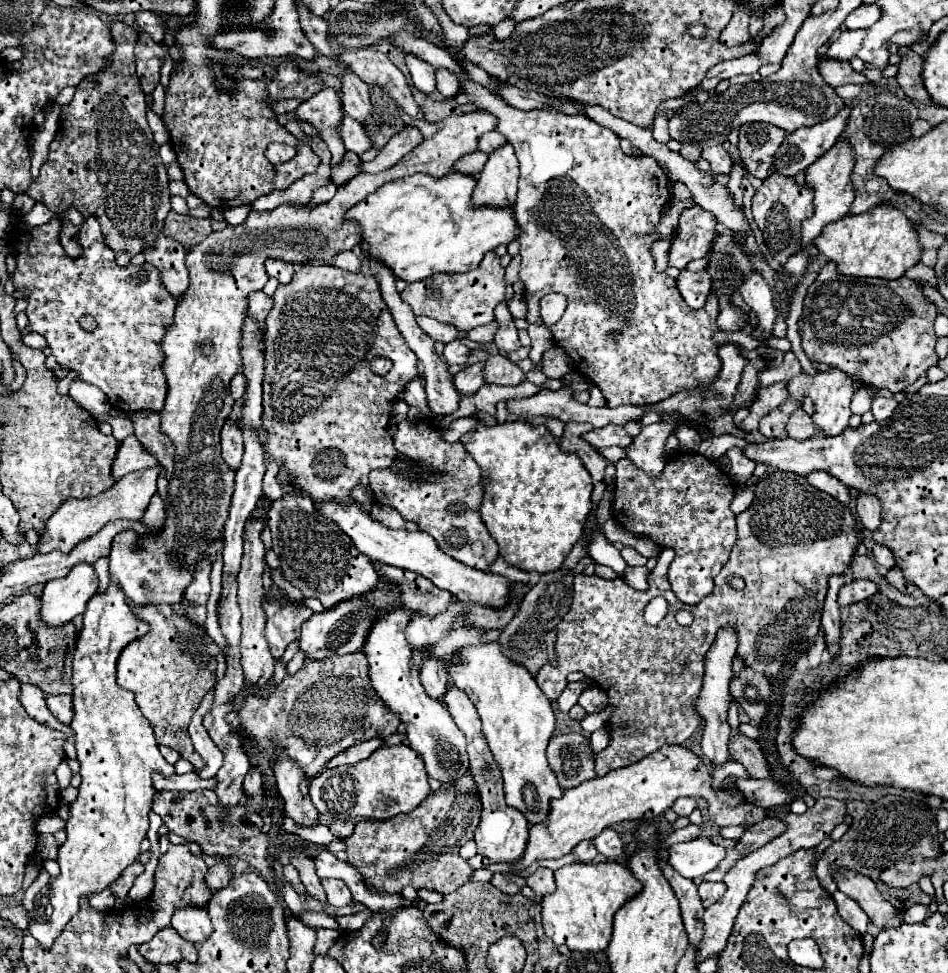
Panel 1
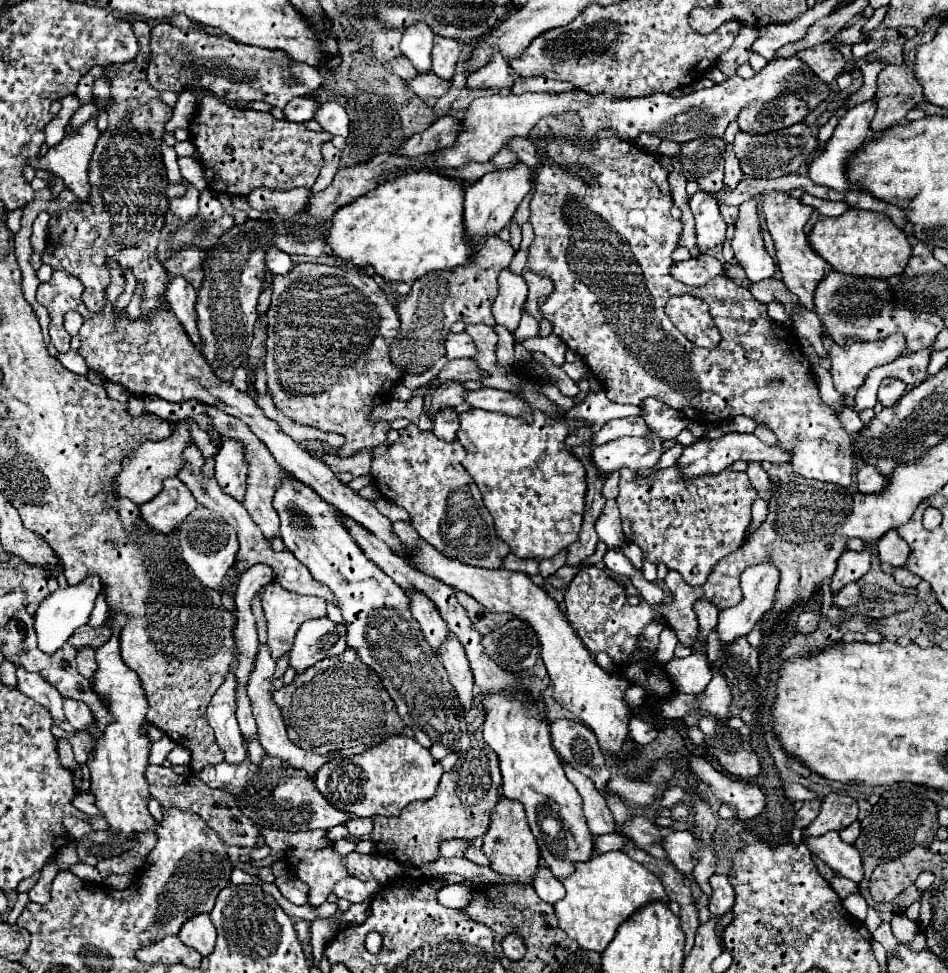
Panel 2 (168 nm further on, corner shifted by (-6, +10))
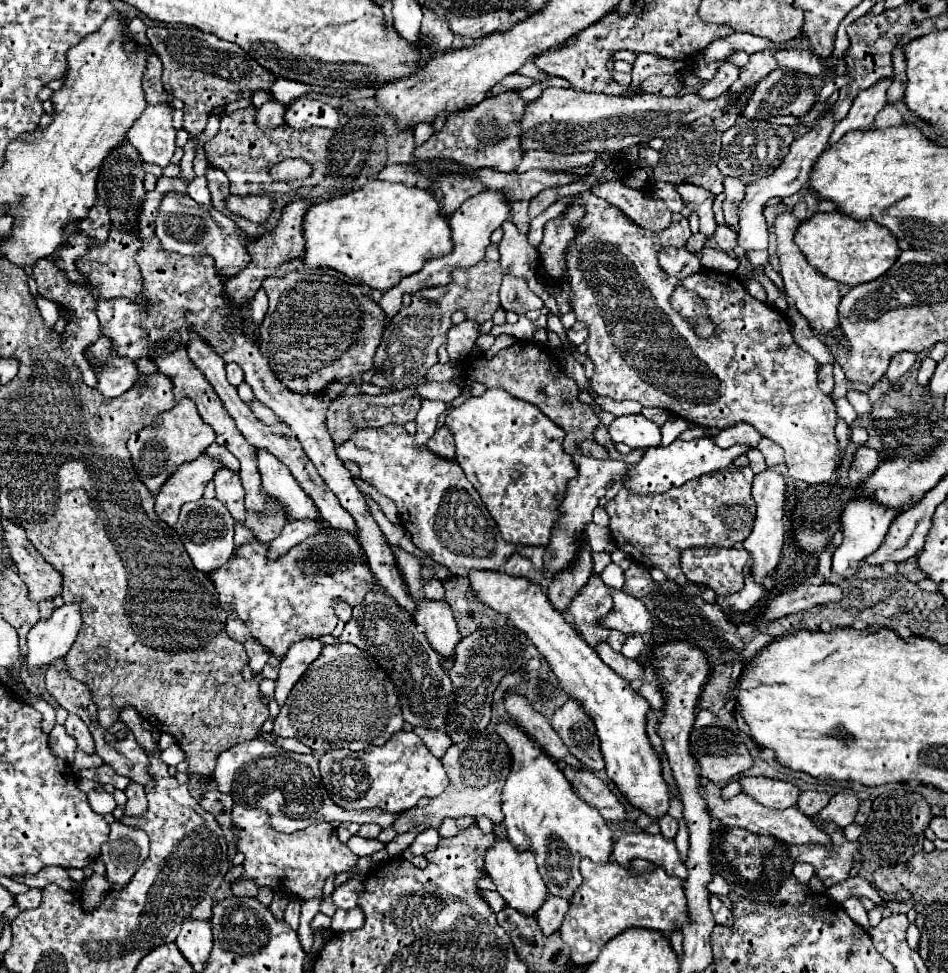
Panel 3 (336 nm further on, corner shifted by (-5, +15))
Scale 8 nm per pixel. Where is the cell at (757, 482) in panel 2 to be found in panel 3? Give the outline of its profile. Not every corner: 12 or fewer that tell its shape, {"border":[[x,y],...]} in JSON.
{"border":[[755,475],[757,517],[743,547],[749,577],[763,585],[785,543],[785,479]]}

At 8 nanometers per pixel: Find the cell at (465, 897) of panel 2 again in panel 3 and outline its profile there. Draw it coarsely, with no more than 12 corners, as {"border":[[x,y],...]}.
{"border":[[483,891],[481,897],[497,913],[505,901],[497,891]]}

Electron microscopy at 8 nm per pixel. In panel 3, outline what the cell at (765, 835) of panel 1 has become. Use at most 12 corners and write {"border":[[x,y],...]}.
{"border":[[803,791],[797,807],[807,815],[817,815],[829,795],[819,791]]}

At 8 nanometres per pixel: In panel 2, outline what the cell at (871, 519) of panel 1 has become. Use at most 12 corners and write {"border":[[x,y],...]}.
{"border":[[874,466],[858,470],[858,490],[880,492],[886,478]]}

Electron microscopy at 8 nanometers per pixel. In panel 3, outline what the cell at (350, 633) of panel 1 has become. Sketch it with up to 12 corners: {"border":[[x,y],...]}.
{"border":[[303,637],[279,665],[275,699],[285,703],[291,687],[321,655],[319,637]]}

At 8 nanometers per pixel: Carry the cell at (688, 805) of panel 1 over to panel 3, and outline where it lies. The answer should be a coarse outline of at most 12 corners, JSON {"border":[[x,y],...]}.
{"border":[[669,813],[659,819],[661,833],[675,837],[679,821]]}

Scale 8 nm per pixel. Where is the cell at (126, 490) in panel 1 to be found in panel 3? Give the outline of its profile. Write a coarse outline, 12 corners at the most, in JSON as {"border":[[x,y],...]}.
{"border":[[181,399],[127,441],[131,463],[155,493],[197,459],[215,431]]}

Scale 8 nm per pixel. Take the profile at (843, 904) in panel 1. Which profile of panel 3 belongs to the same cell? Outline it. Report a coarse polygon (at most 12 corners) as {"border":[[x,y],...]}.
{"border":[[849,897],[843,909],[855,923],[869,929],[867,911],[857,897]]}

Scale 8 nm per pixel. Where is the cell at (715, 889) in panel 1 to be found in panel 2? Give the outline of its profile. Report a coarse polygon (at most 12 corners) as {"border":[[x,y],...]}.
{"border":[[710,878],[712,898],[708,904],[714,916],[730,912],[734,890],[728,878]]}

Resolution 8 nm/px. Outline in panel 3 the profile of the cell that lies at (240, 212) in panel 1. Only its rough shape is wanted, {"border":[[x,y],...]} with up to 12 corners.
{"border":[[231,195],[227,207],[253,223],[271,217],[269,195]]}

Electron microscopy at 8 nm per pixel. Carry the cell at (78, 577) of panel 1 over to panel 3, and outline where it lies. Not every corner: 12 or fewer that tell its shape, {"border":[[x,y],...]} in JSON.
{"border":[[65,603],[27,635],[27,669],[73,645],[81,603]]}

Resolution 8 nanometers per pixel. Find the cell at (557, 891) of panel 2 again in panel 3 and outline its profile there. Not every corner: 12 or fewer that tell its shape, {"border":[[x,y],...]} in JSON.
{"border":[[547,895],[537,913],[545,935],[559,929],[567,899]]}

